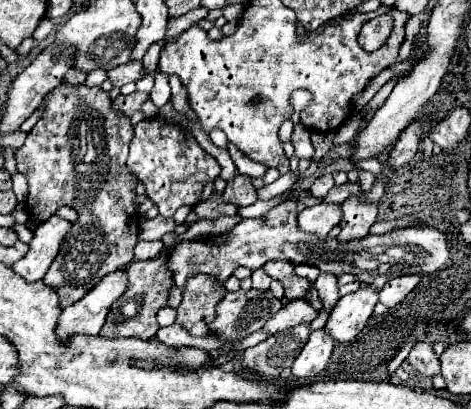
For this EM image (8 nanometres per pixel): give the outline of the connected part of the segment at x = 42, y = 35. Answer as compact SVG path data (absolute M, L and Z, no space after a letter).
M46 17L46 19L42 19L42 21L38 23L38 27L36 27L36 31L34 31L32 37L40 43L40 41L44 41L52 31L54 31L54 21L50 21L50 19Z

